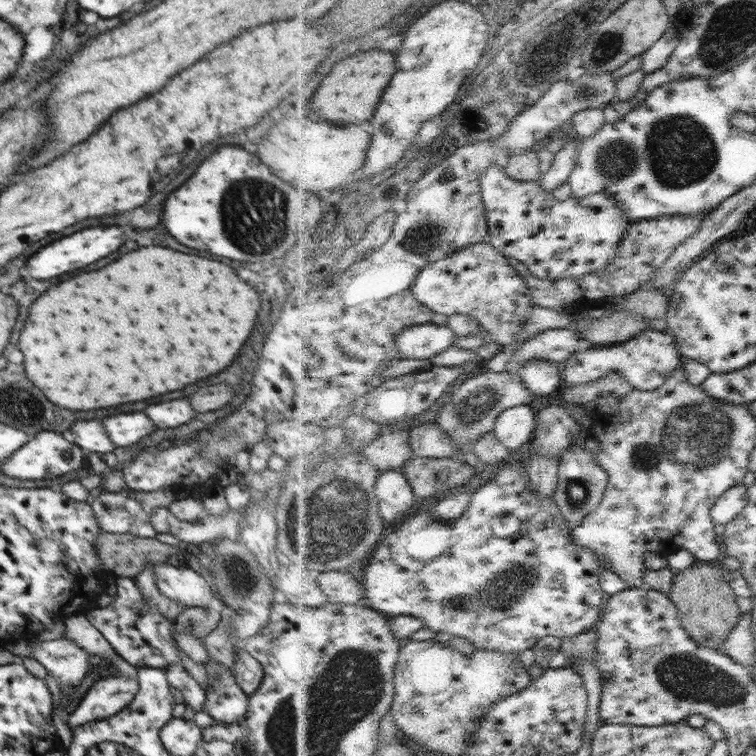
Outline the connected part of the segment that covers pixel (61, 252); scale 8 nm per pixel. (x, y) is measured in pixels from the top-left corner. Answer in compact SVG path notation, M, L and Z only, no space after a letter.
M110 226L110 228L90 228L90 230L82 230L82 232L76 232L72 234L70 238L62 238L62 240L56 240L48 246L44 246L42 250L38 250L28 262L26 262L26 268L30 272L32 278L36 280L50 280L50 278L56 278L56 276L62 276L62 274L68 274L72 270L78 270L78 268L84 268L88 264L94 264L98 262L100 258L108 256L110 252L116 252L124 242L124 236L122 236L122 230L116 228L116 226Z

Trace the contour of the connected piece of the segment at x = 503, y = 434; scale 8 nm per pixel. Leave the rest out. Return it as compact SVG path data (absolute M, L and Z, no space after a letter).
M530 404L505 410L498 418L495 433L510 449L520 448L530 442L532 432L537 432L536 416Z

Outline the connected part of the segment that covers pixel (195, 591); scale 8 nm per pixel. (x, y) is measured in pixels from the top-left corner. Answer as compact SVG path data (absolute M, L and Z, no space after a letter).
M158 563L154 568L156 587L162 597L176 600L188 608L214 605L212 586L201 574L185 564Z

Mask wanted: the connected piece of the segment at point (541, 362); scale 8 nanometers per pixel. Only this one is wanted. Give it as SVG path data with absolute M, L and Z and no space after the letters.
M544 358L524 363L518 372L524 377L526 385L532 389L533 396L552 394L560 388L562 380L565 380L563 369L554 361Z

